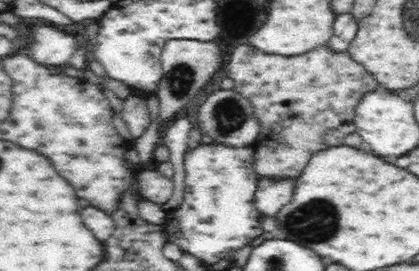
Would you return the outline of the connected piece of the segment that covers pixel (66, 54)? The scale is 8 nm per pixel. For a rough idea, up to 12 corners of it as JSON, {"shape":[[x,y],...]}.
{"shape":[[30,24],[30,57],[67,70],[77,37],[48,24]]}

